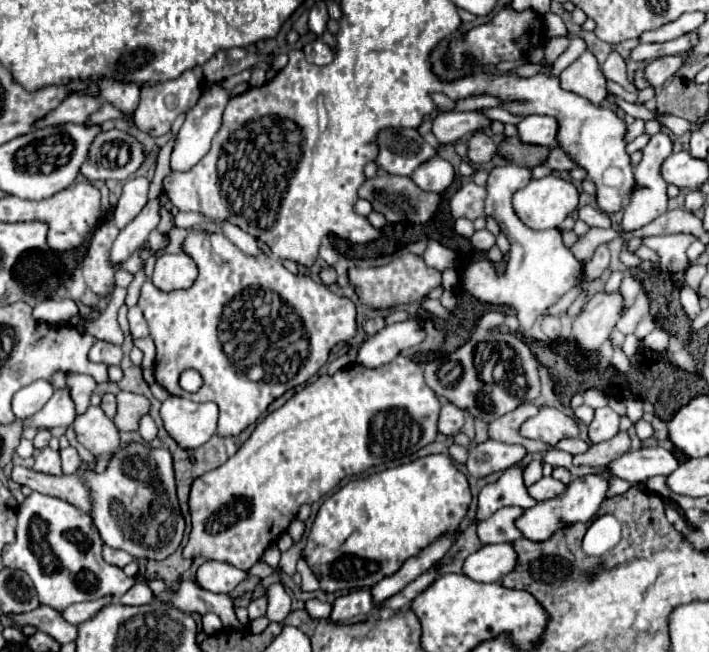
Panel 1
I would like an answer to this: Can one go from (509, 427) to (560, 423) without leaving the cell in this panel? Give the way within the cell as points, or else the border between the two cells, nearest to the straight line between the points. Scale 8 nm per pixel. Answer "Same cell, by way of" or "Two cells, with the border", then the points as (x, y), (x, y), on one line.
Two cells, with the border (540, 408), (539, 413), (535, 417), (527, 419), (519, 427), (519, 433), (527, 439), (542, 441), (554, 446)

